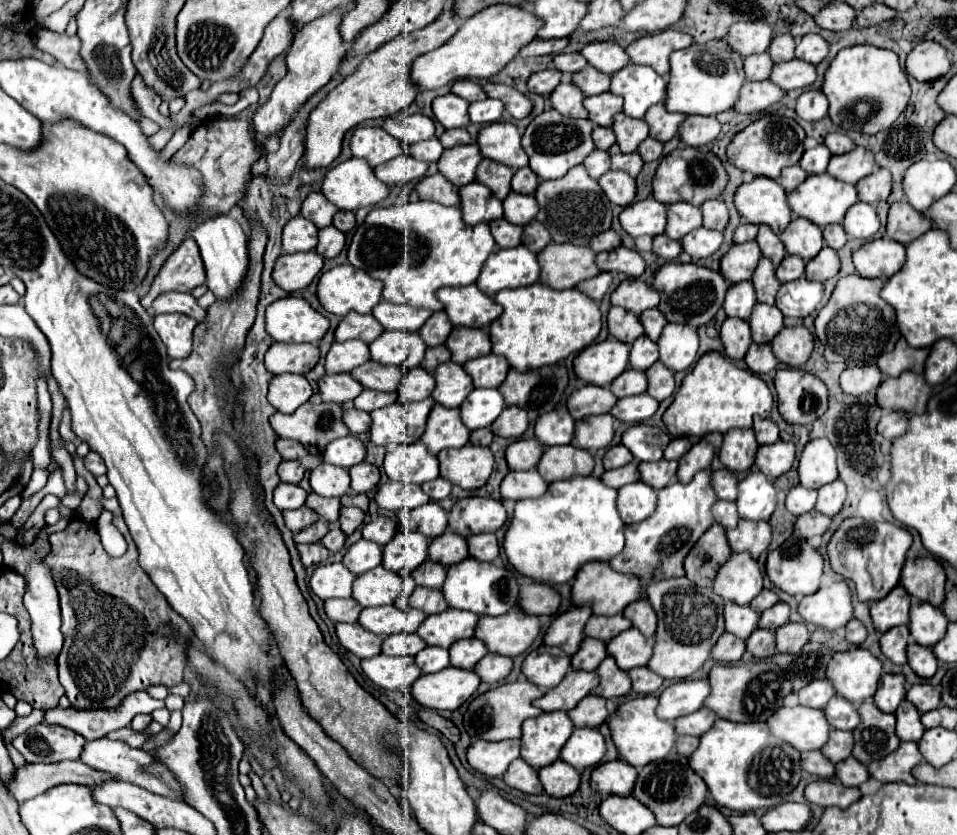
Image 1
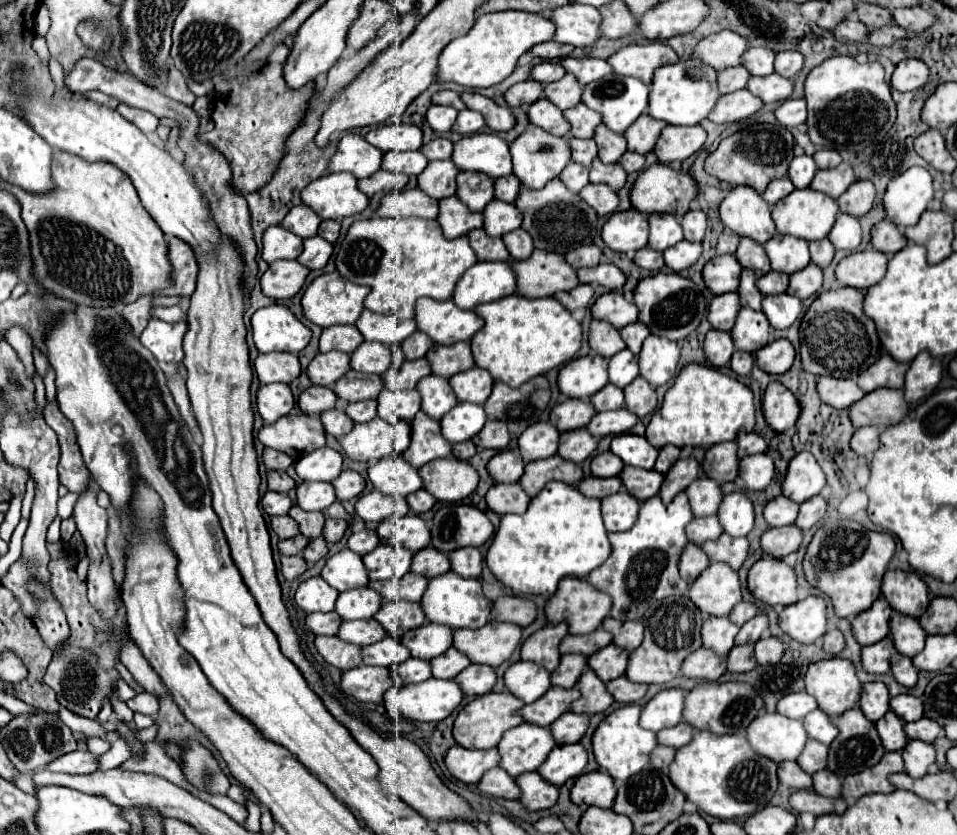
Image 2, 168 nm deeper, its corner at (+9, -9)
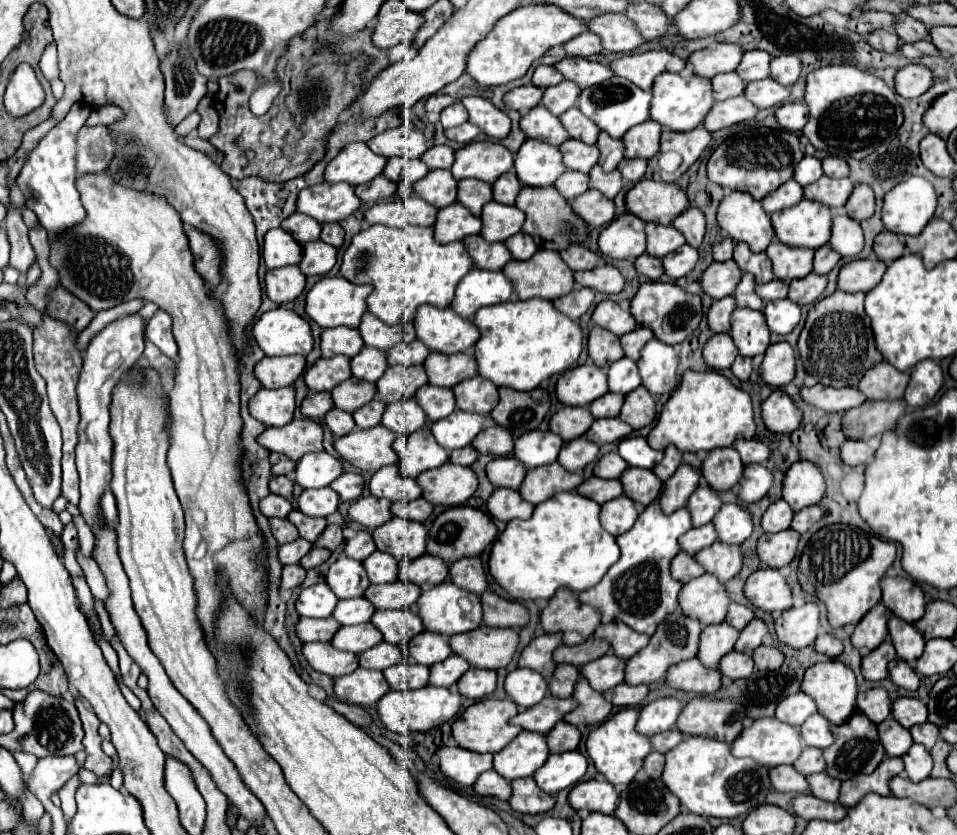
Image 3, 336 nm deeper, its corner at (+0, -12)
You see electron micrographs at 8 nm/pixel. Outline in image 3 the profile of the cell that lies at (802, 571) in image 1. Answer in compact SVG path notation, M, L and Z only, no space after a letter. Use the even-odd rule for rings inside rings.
M760 568L744 586L746 598L764 612L784 612L792 608L792 590L776 568Z

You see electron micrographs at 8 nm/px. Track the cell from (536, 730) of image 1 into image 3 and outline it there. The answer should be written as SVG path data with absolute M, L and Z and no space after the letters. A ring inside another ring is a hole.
M522 730L504 750L494 754L494 770L506 780L534 776L550 756L546 736Z

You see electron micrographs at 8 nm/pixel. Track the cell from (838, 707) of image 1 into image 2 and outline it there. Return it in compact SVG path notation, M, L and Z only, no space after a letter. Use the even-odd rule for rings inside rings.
M821 709L811 711L811 713L803 719L803 725L805 725L805 731L807 731L809 739L815 739L815 741L819 741L819 743L831 745L831 741L837 737L835 725L831 723L831 719L829 719Z

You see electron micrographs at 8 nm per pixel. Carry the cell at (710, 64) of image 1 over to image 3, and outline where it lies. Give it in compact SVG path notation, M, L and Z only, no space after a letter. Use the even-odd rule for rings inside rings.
M664 72L654 80L654 88L652 88L652 106L650 106L650 118L660 122L664 128L670 130L690 130L702 124L704 116L710 112L710 108L714 106L714 96L712 96L712 82L708 78L700 78L700 76L680 76L680 74L672 74L672 72Z

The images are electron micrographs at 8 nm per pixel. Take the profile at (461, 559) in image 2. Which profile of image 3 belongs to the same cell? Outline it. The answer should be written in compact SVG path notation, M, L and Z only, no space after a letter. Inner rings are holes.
M470 556L464 560L458 560L450 566L450 580L468 590L468 592L476 592L478 596L486 590L488 582L486 582L486 574L484 574L484 566L480 556Z

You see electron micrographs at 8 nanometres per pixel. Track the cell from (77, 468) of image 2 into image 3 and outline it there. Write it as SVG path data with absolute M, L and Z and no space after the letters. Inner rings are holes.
M44 316L44 324L36 326L34 330L34 360L36 360L36 370L42 374L48 386L48 398L50 398L50 408L62 428L62 438L64 438L64 456L62 456L62 496L68 498L70 504L78 504L80 492L78 492L78 470L74 464L74 450L78 444L78 424L80 424L80 412L78 412L78 396L76 396L76 384L80 378L80 368L82 368L82 358L80 352L74 348L76 344L76 334L64 324L54 318Z

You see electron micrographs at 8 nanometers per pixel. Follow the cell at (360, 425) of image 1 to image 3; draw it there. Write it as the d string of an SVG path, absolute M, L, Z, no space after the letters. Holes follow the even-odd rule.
M332 408L332 410L326 414L324 420L326 420L328 428L332 430L332 434L338 436L338 438L350 434L350 432L356 428L352 414L348 414L348 412L344 412L344 410L338 410L338 408Z

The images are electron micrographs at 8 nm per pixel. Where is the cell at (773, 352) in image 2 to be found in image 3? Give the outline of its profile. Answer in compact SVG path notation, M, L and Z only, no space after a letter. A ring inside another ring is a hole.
M788 342L770 344L760 364L760 378L772 386L784 386L792 382L796 370L796 356Z

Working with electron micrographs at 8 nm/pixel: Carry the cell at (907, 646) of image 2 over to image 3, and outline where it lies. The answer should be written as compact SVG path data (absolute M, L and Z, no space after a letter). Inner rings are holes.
M896 616L890 618L888 630L890 630L892 644L896 648L896 654L904 658L908 664L914 664L922 656L924 644L926 644L924 636L920 636L920 630L914 624L904 622Z

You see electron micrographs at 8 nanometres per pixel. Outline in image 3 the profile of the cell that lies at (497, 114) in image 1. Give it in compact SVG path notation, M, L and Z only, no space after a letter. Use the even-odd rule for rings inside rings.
M464 122L464 124L456 126L456 128L448 128L444 134L446 134L446 138L450 138L450 140L468 144L468 142L472 142L480 132L482 132L480 126L476 126L476 124L472 124L472 122Z

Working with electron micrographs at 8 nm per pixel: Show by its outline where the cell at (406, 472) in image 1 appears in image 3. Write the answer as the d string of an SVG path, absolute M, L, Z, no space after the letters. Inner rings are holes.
M396 464L380 468L370 480L370 492L378 498L388 498L392 502L414 498L414 480L400 476L400 468Z

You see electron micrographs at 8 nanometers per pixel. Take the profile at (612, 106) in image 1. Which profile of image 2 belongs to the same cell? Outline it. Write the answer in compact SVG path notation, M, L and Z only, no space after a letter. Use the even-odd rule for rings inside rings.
M583 103L563 111L563 115L571 123L571 135L577 139L591 139L595 133L595 127L601 123L599 113L587 109Z

